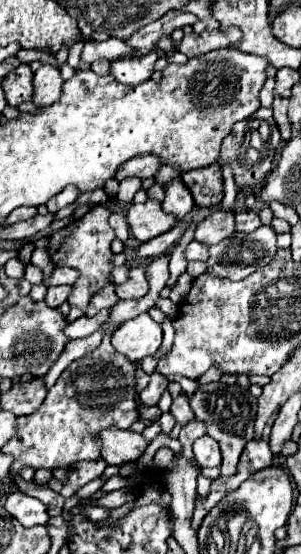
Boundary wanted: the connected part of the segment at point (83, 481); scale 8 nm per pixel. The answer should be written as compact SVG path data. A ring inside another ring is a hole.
M103 459L94 461L80 461L77 462L69 469L67 469L67 483L62 487L60 494L64 498L70 498L76 494L83 485L87 485L89 481L97 479L99 475L103 475L107 463Z

